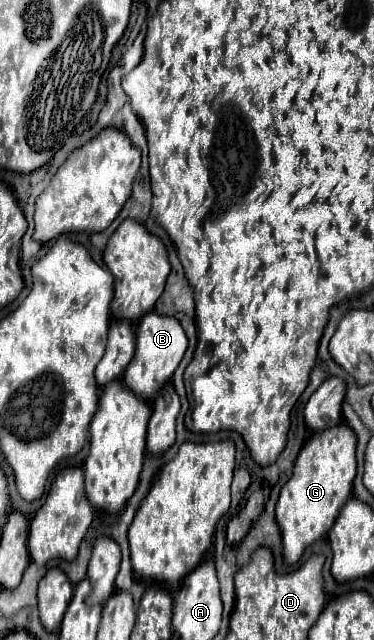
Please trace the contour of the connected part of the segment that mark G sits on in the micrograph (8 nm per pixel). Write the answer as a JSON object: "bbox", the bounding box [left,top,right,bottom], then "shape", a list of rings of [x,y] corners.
{"bbox":[277,423,357,563],"shape":[[[345,423],[313,435],[301,449],[291,479],[283,485],[277,501],[277,525],[283,539],[285,563],[297,563],[303,551],[317,539],[325,537],[335,523],[341,505],[351,497],[353,477],[357,473],[355,461],[355,433]]]}

